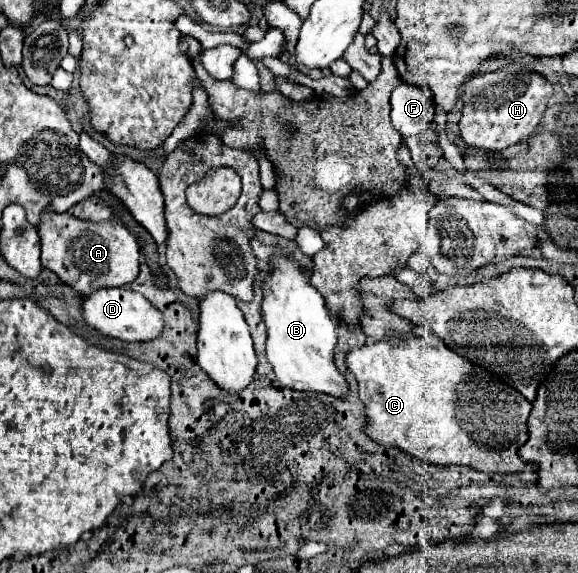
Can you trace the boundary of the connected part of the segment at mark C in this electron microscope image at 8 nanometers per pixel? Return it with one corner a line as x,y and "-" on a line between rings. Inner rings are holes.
418,328
418,334
410,338
388,338
372,346
354,348
346,356
350,372
358,378
360,400
366,404
368,426
366,434
384,446
398,448
408,456
436,466
468,466
486,474
508,472
534,472
538,466
524,462
518,456
518,448
528,440
528,416
532,402
528,402
518,390
506,388
504,382
494,378
486,368
472,364
470,360
452,352
432,332
-
398,342
398,348
392,344

